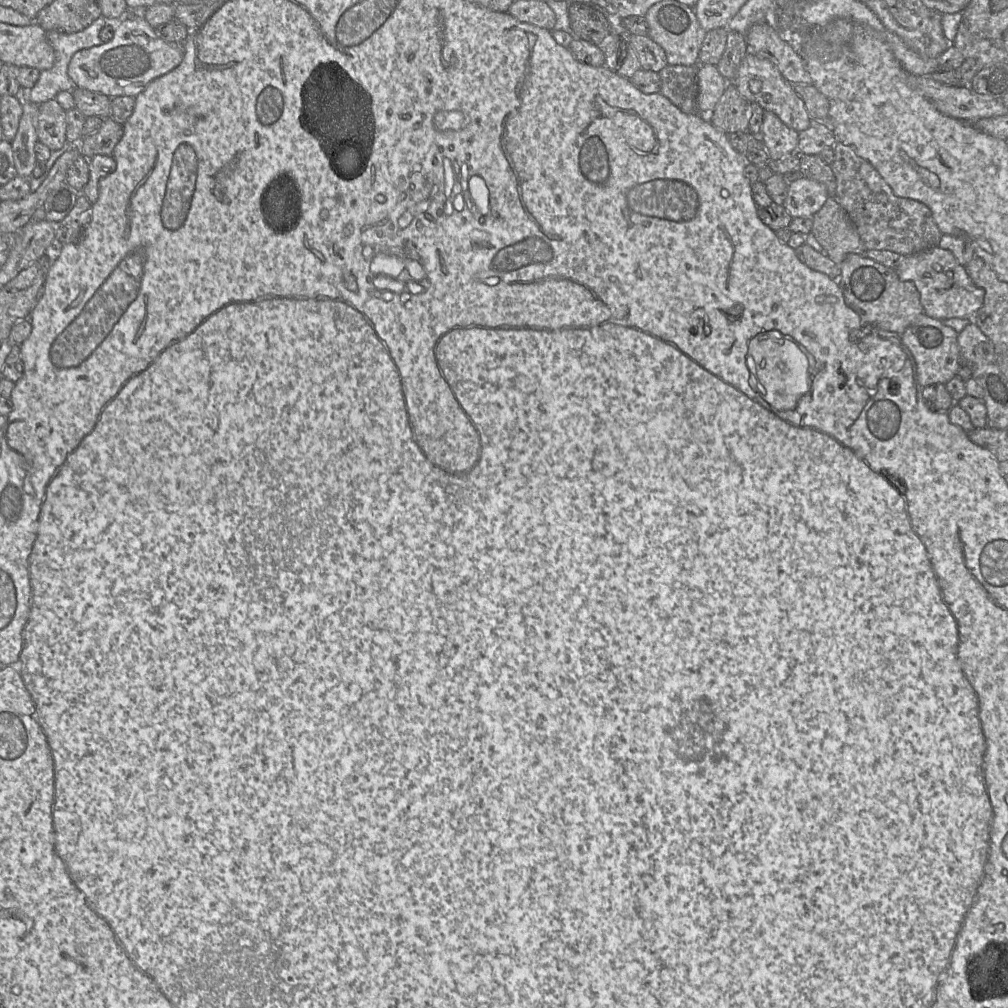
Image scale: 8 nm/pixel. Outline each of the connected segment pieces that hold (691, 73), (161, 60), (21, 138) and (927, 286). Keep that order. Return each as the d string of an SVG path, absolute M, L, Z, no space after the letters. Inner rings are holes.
M668 64L658 72L661 80L659 93L686 114L699 114L696 104L697 70L698 65Z
M125 15L115 23L115 34L109 42L76 52L69 62L67 72L76 88L100 92L109 98L135 98L151 81L175 69L182 62L183 56L183 43L167 43L160 39L143 15Z
M22 99L22 116L16 136L11 142L17 174L24 178L31 177L37 161L35 144L38 141L36 119L39 105Z
M939 246L903 256L895 271L901 280L914 283L920 294L924 314L931 318L939 321L949 318L972 319L983 305L984 290L973 283L966 268L956 260L949 250Z

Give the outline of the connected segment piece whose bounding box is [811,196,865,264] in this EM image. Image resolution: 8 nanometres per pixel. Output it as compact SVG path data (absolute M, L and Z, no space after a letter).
M830 196L812 216L811 233L822 247L822 252L841 264L849 254L864 254L865 248L858 231L845 210Z

